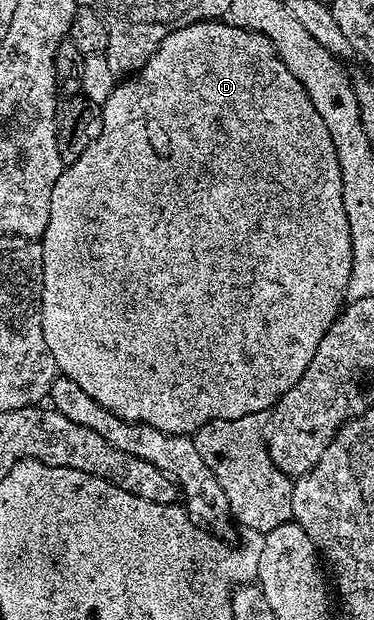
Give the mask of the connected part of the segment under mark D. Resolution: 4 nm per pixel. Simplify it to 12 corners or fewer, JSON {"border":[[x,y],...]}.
{"border":[[165,36],[64,166],[56,371],[191,436],[345,305],[333,136],[273,44]]}

